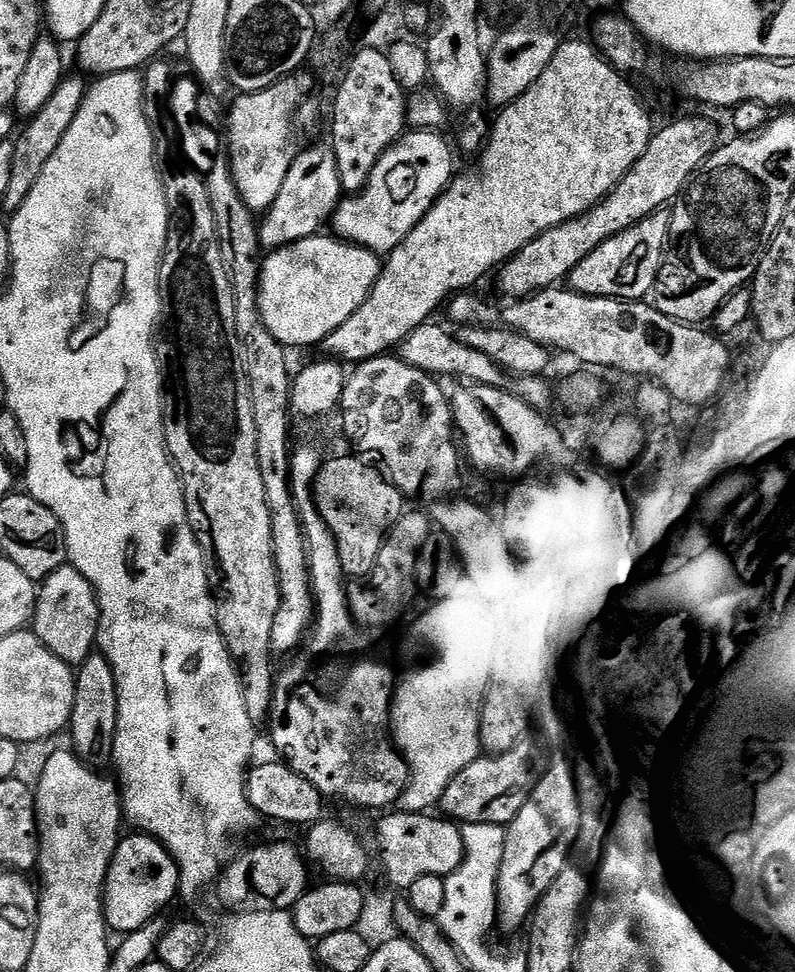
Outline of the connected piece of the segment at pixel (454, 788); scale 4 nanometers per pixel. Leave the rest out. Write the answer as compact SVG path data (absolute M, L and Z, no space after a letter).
M525 738L510 750L497 756L485 755L478 758L462 774L458 774L446 786L438 808L449 821L457 825L498 824L507 826L522 810L536 785L538 772L532 769L532 759L536 752L532 749L531 739Z

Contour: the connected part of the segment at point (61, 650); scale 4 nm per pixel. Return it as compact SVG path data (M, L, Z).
M65 566L54 570L39 585L34 615L30 621L36 636L59 660L78 666L87 656L93 655L96 628L100 625L100 611L94 590L77 568Z

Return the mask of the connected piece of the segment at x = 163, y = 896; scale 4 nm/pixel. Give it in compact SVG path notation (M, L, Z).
M125 835L117 843L108 864L108 877L104 880L104 923L117 934L133 932L138 926L157 919L163 913L160 911L172 899L177 899L180 883L180 873L166 849L153 836L132 835L136 836Z

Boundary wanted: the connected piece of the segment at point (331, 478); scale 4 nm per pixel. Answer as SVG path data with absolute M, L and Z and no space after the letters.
M340 456L323 465L314 485L316 509L322 514L326 526L332 531L336 540L336 549L340 552L340 565L344 568L344 575L348 578L367 576L378 558L378 550L384 544L388 531L395 526L405 511L405 497L395 487L383 471L375 472L368 464L360 460L351 460L348 456Z

